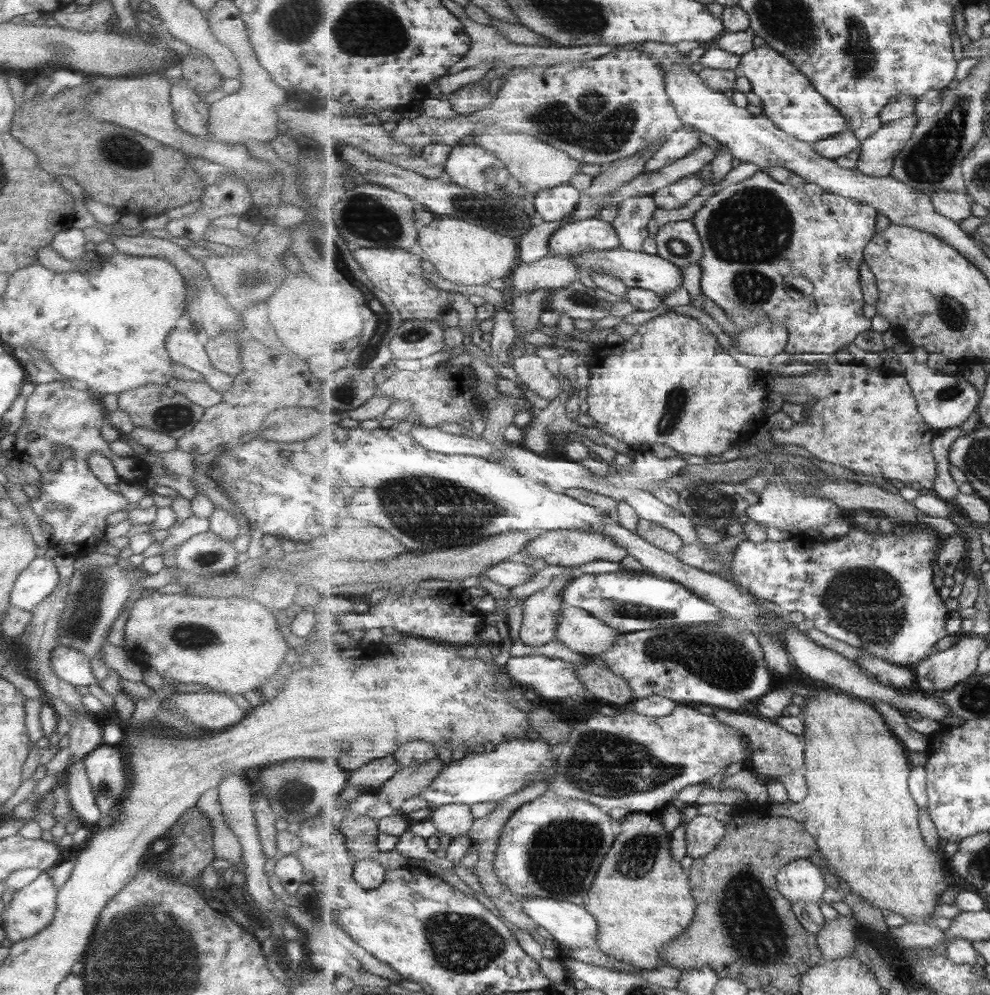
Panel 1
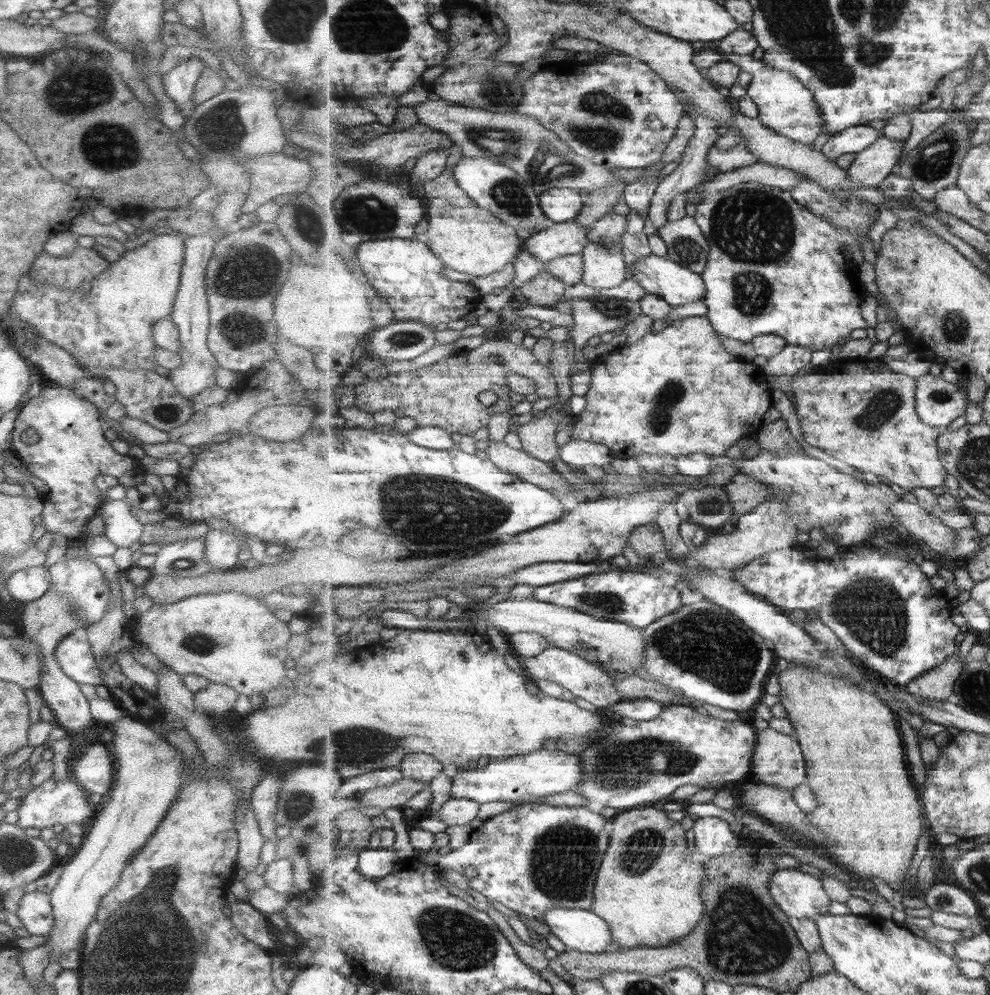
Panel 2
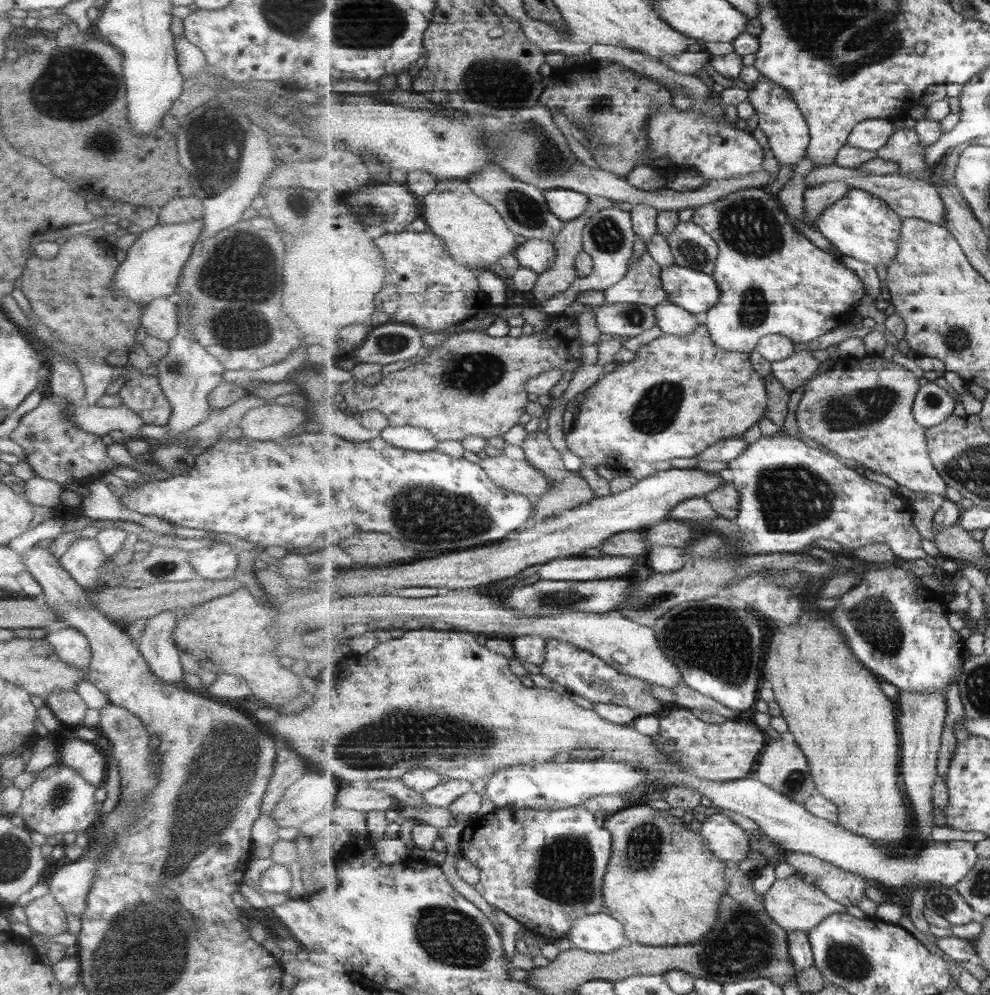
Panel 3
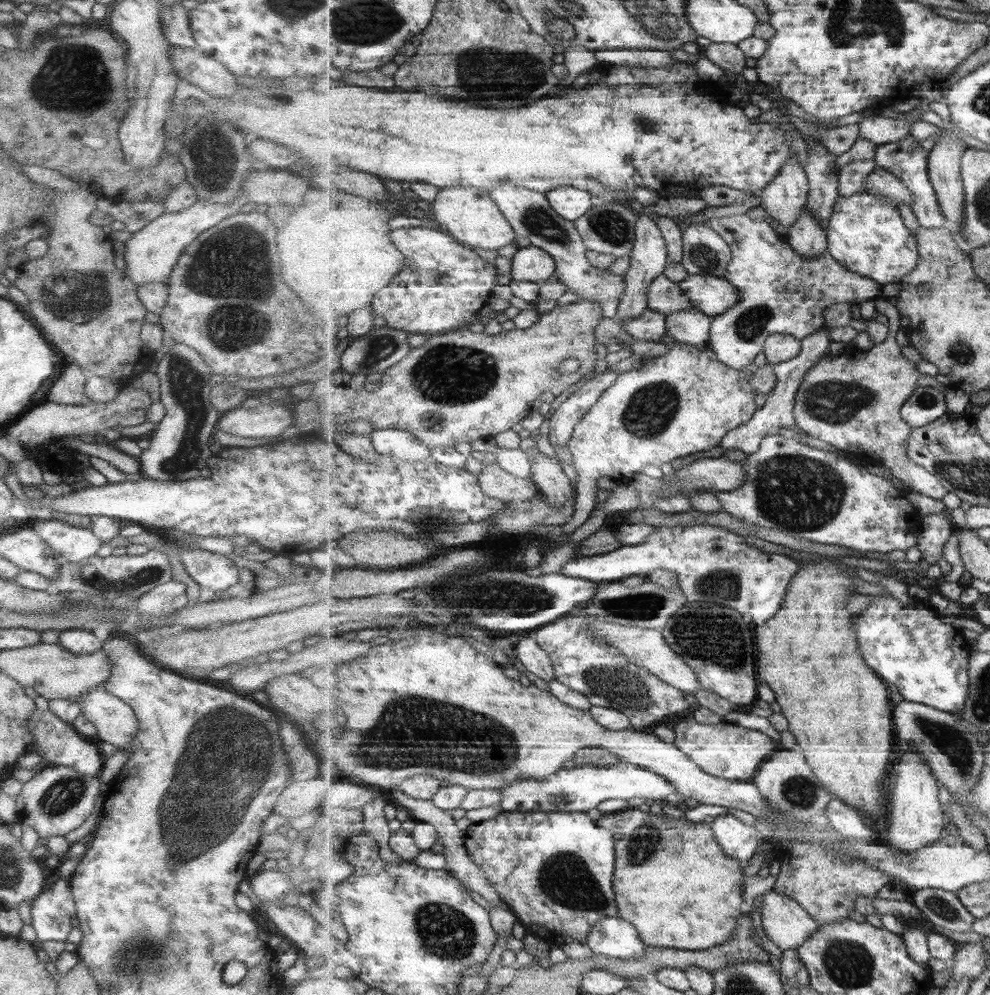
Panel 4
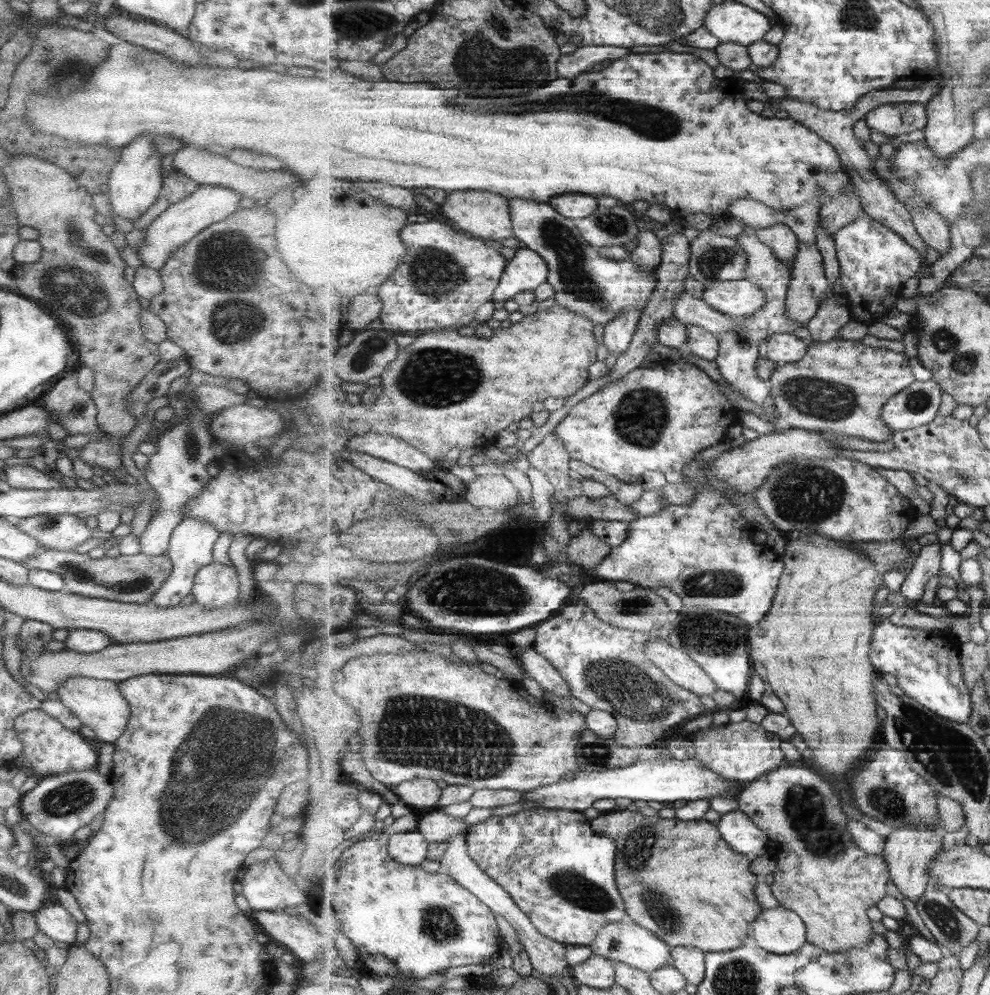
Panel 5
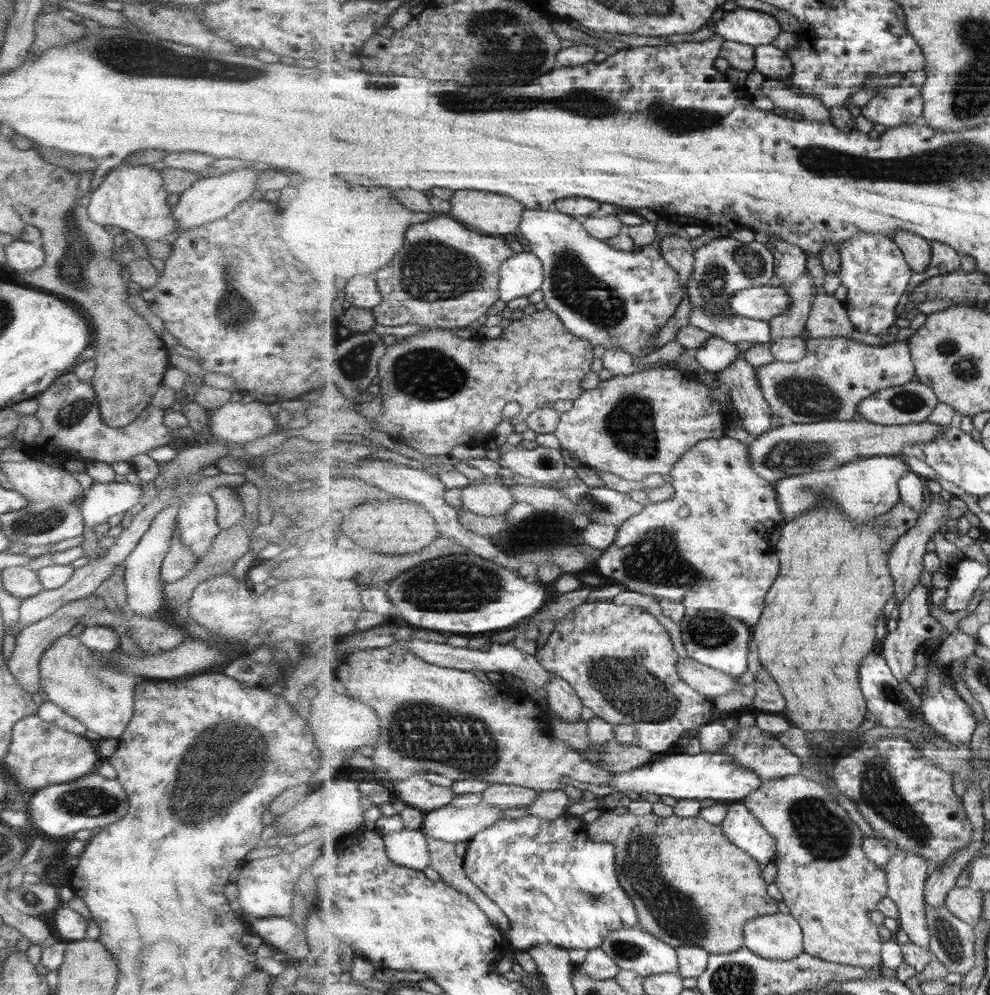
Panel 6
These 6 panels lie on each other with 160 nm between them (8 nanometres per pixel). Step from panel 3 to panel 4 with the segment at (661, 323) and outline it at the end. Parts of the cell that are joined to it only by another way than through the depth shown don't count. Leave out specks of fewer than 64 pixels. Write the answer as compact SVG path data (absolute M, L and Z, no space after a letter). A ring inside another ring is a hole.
M682 310L667 317L671 341L684 342L695 347L709 346L712 319L699 310Z

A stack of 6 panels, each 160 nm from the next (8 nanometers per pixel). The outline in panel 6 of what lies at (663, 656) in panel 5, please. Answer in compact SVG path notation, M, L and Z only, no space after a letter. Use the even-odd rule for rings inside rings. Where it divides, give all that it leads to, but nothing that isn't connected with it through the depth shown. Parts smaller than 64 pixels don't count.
M689 656L678 660L678 671L693 688L697 689L697 692L701 692L710 699L738 690L737 677L729 676L729 673L701 664Z

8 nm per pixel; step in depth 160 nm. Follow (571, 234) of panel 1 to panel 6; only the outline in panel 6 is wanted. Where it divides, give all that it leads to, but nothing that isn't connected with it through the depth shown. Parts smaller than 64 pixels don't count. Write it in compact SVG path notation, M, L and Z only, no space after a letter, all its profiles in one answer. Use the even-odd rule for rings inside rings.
M531 252L515 254L504 261L500 268L500 300L510 303L511 300L529 297L543 287L545 281L544 262Z

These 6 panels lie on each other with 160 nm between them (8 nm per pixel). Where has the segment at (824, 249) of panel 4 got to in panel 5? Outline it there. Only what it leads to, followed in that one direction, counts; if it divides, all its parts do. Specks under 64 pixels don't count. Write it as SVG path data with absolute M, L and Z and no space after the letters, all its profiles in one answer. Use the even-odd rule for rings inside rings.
M799 242L799 255L791 269L792 280L789 282L789 296L786 300L786 314L795 322L807 325L818 313L820 301L825 300L827 292L831 291L824 267L823 253L819 251L817 244L809 245L809 243Z

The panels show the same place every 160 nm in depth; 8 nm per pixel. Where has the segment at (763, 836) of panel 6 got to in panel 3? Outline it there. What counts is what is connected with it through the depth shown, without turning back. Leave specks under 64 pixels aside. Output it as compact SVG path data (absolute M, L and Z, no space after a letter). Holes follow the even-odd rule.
M723 814L707 816L699 834L707 840L709 848L729 865L743 862L752 850L750 834Z

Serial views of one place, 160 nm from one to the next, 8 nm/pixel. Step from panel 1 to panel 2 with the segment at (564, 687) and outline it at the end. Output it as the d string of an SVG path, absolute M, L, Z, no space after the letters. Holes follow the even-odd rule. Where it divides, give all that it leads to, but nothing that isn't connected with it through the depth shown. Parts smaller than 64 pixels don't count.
M550 645L545 652L533 658L519 658L527 677L534 681L543 678L553 681L560 686L568 689L575 697L585 698L594 706L600 709L607 709L613 704L624 701L623 696L619 694L619 689L615 686L615 681L607 670L603 670L601 665L579 656L569 649L557 648Z

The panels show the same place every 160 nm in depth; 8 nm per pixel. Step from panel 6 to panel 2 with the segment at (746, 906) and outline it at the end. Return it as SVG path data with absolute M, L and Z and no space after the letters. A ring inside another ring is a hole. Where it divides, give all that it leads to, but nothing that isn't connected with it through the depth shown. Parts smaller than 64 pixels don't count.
M651 805L618 812L610 820L610 830L613 830L611 846L597 878L597 892L591 911L608 920L612 926L614 948L666 947L696 930L707 909L702 892L708 870L705 863L693 863L681 821L671 820L669 813L659 805Z

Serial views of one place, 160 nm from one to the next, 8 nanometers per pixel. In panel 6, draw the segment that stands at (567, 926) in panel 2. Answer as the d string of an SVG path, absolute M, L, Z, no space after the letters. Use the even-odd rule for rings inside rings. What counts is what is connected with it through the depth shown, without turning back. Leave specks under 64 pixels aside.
M628 926L621 930L615 930L602 944L603 950L614 958L614 961L623 970L635 970L643 977L664 974L680 974L680 960L677 949L672 944L659 940L653 933L647 932L641 926Z

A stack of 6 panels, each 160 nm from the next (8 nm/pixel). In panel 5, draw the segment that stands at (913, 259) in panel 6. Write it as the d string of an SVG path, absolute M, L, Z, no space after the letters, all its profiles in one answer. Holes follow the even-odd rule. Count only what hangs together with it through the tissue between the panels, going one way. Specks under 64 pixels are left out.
M939 76L929 78L929 80L923 81L920 86L910 90L888 88L871 91L868 95L862 96L851 110L839 112L824 109L809 101L803 101L789 96L780 101L770 102L770 107L784 110L791 118L801 121L801 124L813 129L814 133L822 136L826 141L837 147L837 152L840 152L842 163L846 171L850 174L855 190L857 190L860 196L864 214L869 215L869 217L881 223L883 227L887 227L893 233L901 236L901 239L907 241L909 245L913 246L913 249L917 249L925 260L927 260L927 246L925 246L926 243L923 241L921 234L917 232L917 228L915 228L909 209L895 196L893 189L883 180L883 177L878 172L875 172L874 161L871 160L869 154L867 154L867 150L861 145L861 140L856 137L854 126L859 120L863 120L868 112L879 108L883 104L914 102L926 105L942 89L943 81L944 78Z

